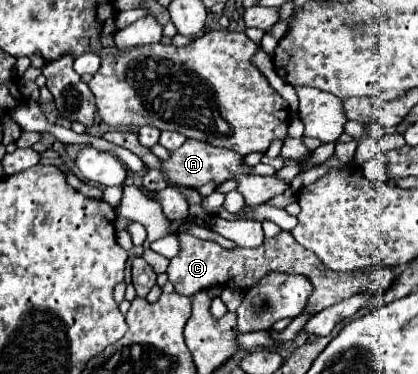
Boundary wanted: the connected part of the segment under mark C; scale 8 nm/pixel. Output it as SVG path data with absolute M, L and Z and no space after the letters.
M282 232L274 238L266 238L262 246L258 248L236 248L236 250L226 250L218 246L216 242L204 242L198 240L190 234L180 234L180 244L182 252L180 256L170 260L170 266L166 270L168 280L174 284L178 294L192 296L200 290L208 290L214 286L228 286L228 288L240 288L240 290L250 290L260 282L270 272L284 272L284 274L302 274L306 276L314 290L308 298L306 310L302 314L316 314L322 312L324 308L338 304L344 298L350 298L352 294L384 294L392 282L396 280L396 274L392 268L366 268L366 270L356 270L356 272L332 272L328 270L312 250L304 250L290 232Z

